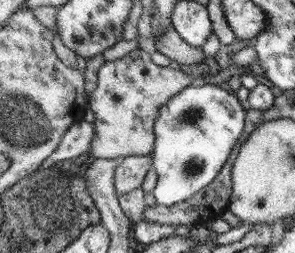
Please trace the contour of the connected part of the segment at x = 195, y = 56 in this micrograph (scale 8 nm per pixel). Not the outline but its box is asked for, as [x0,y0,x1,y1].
[150,29,208,65]

